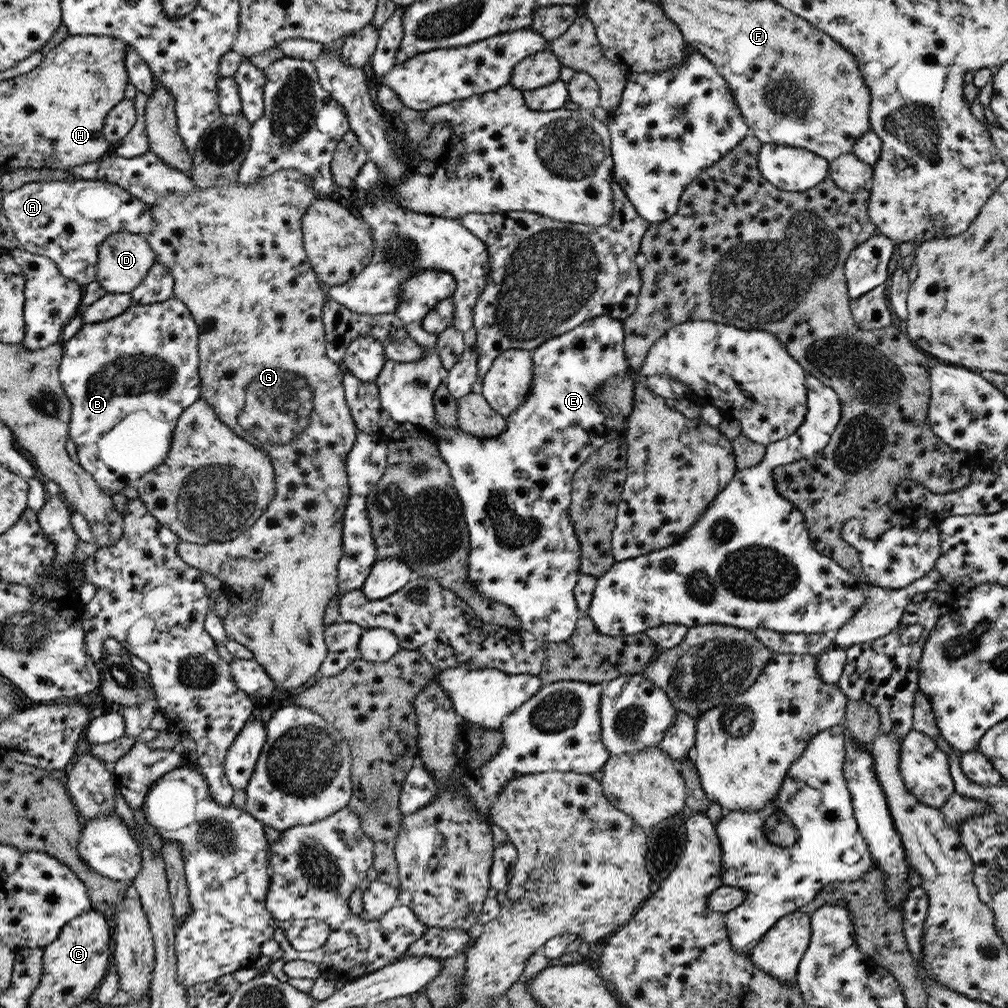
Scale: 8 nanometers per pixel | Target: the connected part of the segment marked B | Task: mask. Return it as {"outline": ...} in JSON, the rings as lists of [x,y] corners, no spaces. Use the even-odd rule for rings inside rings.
{"outline":[[[176,297],[169,298],[164,302],[157,302],[154,304],[133,304],[128,307],[122,315],[97,323],[84,323],[83,327],[66,342],[61,342],[63,346],[62,351],[62,367],[59,369],[59,377],[62,378],[62,387],[66,390],[67,396],[71,400],[71,422],[70,422],[70,438],[74,441],[77,448],[77,455],[79,456],[79,464],[87,470],[92,477],[100,484],[100,489],[107,492],[109,497],[116,492],[122,493],[124,488],[129,485],[134,485],[136,481],[142,479],[148,472],[155,471],[168,456],[173,432],[176,428],[177,422],[180,419],[182,412],[200,400],[201,396],[201,379],[198,376],[198,360],[196,360],[196,344],[198,344],[198,327],[192,316],[191,309],[187,304]],[[146,410],[146,414],[150,416],[158,416],[158,422],[150,422],[150,428],[138,428],[138,432],[130,432],[130,440],[126,442],[98,442],[104,434],[110,434],[122,420],[126,420],[132,412],[142,412]]]}

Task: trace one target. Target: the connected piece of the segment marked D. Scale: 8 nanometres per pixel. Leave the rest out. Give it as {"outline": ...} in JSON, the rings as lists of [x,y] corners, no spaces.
{"outline":[[[125,230],[115,232],[99,246],[98,284],[113,295],[131,293],[143,282],[156,260],[155,251],[144,236]]]}

